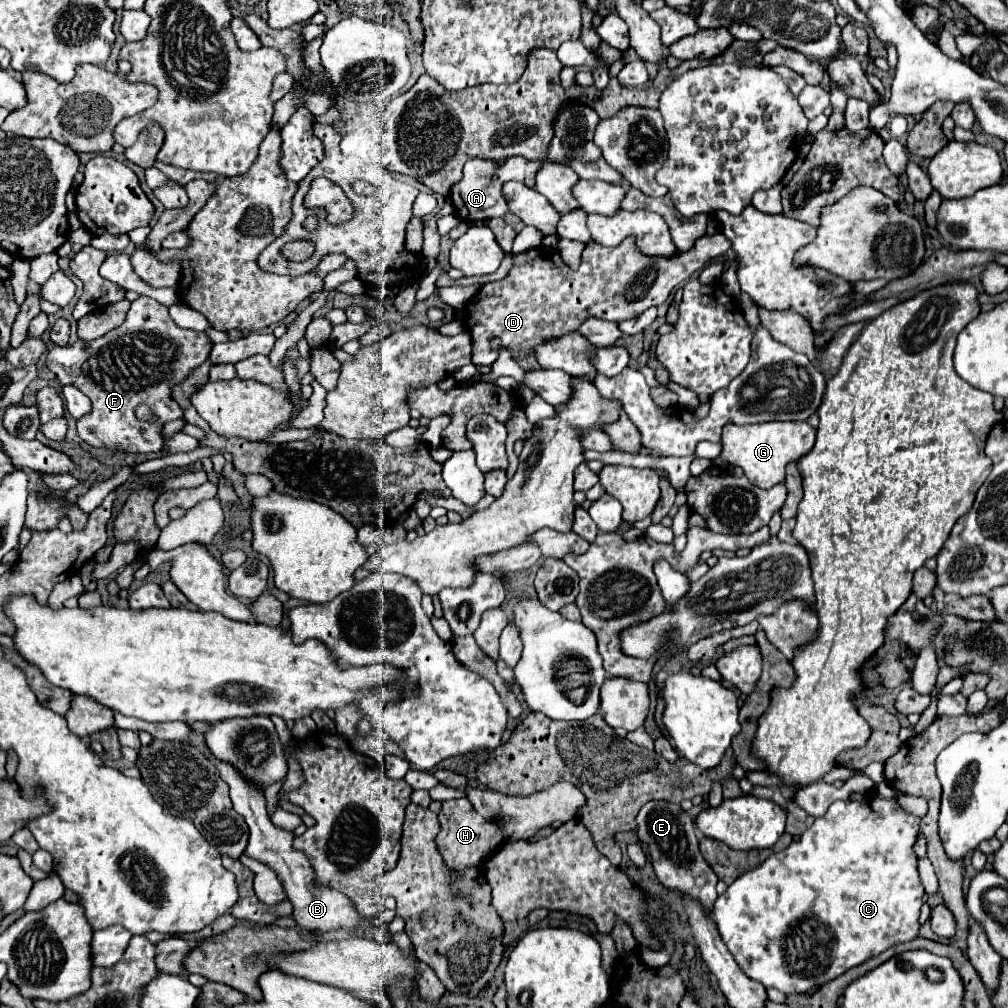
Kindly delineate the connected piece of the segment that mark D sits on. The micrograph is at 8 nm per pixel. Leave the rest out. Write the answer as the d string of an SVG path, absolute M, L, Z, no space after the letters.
M717 232L715 236L699 238L697 246L693 246L689 254L679 252L677 258L645 258L641 252L637 252L633 238L629 238L629 242L621 242L621 246L617 248L605 248L597 242L591 242L583 250L583 260L577 270L563 266L561 256L557 254L555 248L541 246L535 250L527 250L523 254L515 254L509 274L499 282L489 282L481 286L475 298L471 298L463 308L463 324L469 330L473 342L473 364L491 366L497 360L499 352L491 346L493 338L499 338L499 346L505 350L533 354L539 344L575 332L591 316L601 320L611 320L615 324L637 318L647 308L661 306L677 286L687 282L697 270L701 270L705 264L709 264L729 248L731 242L721 232Z

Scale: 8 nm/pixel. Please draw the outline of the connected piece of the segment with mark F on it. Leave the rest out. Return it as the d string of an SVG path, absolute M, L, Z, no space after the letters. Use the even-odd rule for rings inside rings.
M139 296L135 302L131 302L125 322L119 328L111 330L109 334L91 342L77 340L73 346L51 348L47 352L47 368L59 378L61 384L73 384L93 402L91 414L87 414L81 422L77 422L77 434L83 442L95 448L107 448L107 450L117 450L127 454L147 454L147 452L161 452L163 442L159 432L163 424L183 416L183 410L179 408L177 402L173 402L169 394L169 386L181 382L185 376L191 374L195 366L205 362L211 346L213 344L205 332L179 328L171 320L167 306L159 304L149 296ZM139 404L149 406L153 414L157 414L157 422L139 422L135 418L135 408Z

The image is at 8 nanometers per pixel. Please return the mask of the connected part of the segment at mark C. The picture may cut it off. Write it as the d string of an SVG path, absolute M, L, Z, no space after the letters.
M867 794L865 800L861 802L853 802L853 800L845 800L845 802L835 802L829 806L829 810L825 812L825 816L817 818L813 822L811 828L807 828L797 840L791 842L791 846L787 846L781 852L771 854L761 866L757 866L755 870L749 870L745 874L741 874L729 888L725 894L721 894L715 902L713 908L713 920L719 928L719 934L725 942L725 946L729 948L729 952L733 954L733 958L737 960L737 964L741 966L741 970L761 982L765 988L777 988L785 994L805 994L813 988L819 988L823 984L827 984L829 980L835 980L837 976L841 976L843 972L847 972L853 966L863 964L869 958L879 956L881 952L885 952L887 948L899 944L899 942L909 942L913 938L917 938L919 934L919 910L923 904L923 884L919 880L919 870L917 870L917 856L913 852L913 846L917 842L919 836L919 816L909 814L901 808L901 804L897 802L897 798L893 800L883 800L877 794Z

